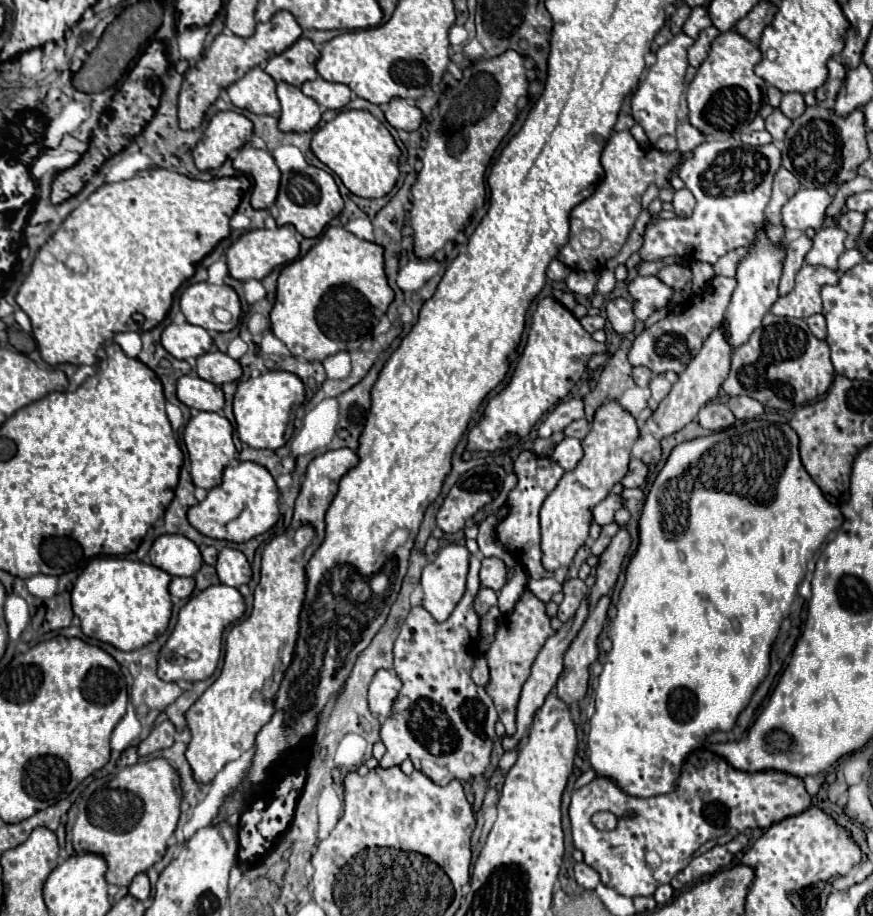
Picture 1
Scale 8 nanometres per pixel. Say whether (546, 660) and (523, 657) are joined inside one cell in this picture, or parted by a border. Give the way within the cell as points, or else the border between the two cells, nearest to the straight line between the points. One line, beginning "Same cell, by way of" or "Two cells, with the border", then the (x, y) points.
Two cells, with the border (506, 734), (510, 736), (515, 734), (516, 708), (523, 685), (531, 674), (536, 656), (547, 642), (547, 639), (556, 633), (556, 630)

